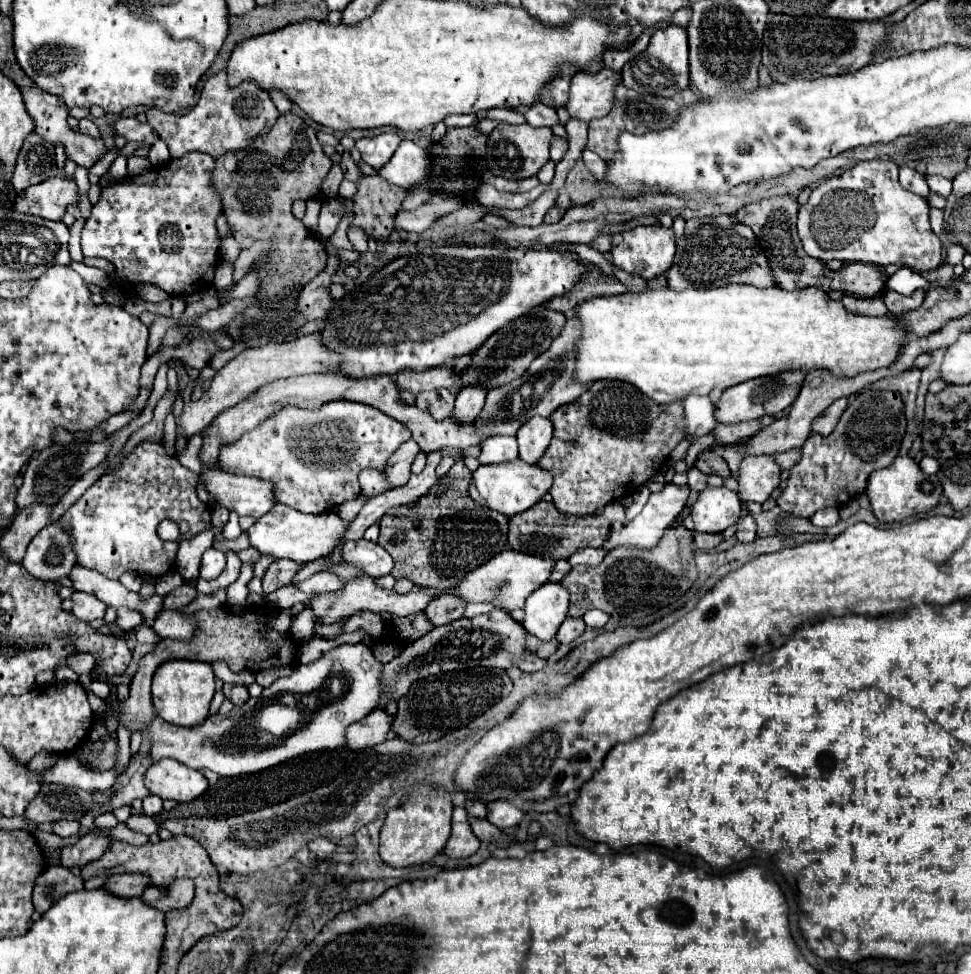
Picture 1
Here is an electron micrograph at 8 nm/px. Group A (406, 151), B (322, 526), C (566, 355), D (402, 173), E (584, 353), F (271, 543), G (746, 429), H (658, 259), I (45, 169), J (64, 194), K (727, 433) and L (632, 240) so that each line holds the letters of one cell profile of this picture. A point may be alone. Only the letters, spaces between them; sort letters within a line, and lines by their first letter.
A D
B F
C
E
G K
H L
I
J

